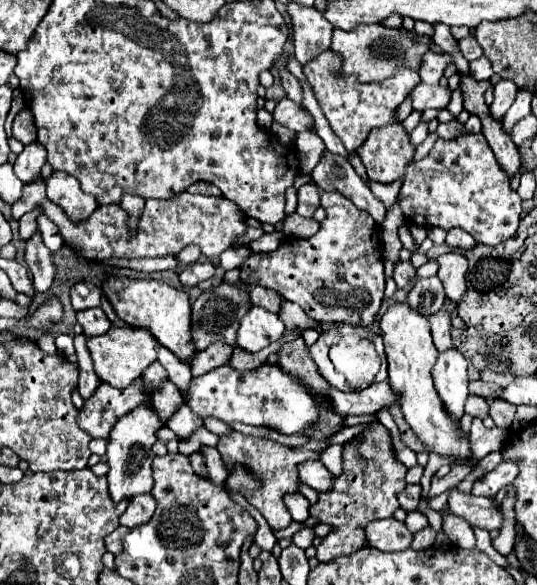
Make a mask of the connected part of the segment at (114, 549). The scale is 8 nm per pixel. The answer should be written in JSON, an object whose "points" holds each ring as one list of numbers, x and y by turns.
{"points":[[117,527,113,533,109,533,107,537,105,537,105,547,107,547,107,551,109,553,113,553,113,555,117,555,117,553,121,553,121,537,127,533,129,529,127,527]]}

